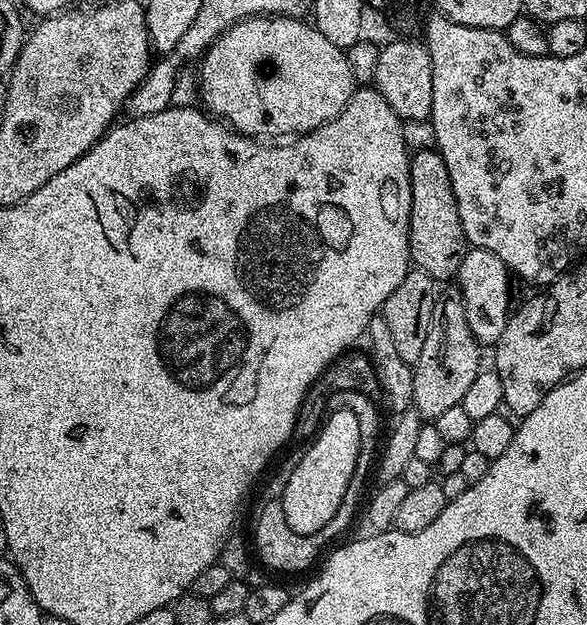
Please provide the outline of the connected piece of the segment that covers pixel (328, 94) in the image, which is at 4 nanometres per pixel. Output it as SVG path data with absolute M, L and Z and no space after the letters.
M254 17L245 19L242 23L237 23L234 27L228 27L217 40L205 50L204 55L199 60L199 99L203 104L204 110L208 114L226 122L235 131L240 131L242 135L254 137L269 137L265 135L289 135L285 137L296 137L313 131L316 127L322 127L327 121L339 117L351 101L355 90L355 82L352 75L351 65L344 50L337 48L327 41L319 29L314 27L312 22L300 19L286 19L284 17Z

